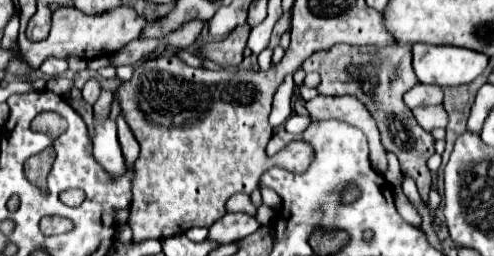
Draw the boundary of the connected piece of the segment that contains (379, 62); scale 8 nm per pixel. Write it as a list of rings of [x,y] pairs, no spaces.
[[[333,45],[331,49],[325,49],[325,51],[319,51],[319,53],[311,55],[311,59],[307,59],[307,63],[303,63],[303,71],[305,73],[317,71],[321,75],[321,83],[317,87],[317,91],[321,95],[329,95],[329,97],[353,95],[367,107],[367,111],[373,115],[373,119],[375,119],[375,123],[381,131],[381,141],[383,141],[385,149],[399,157],[401,171],[415,179],[419,195],[421,195],[424,202],[427,202],[429,187],[431,187],[431,173],[427,169],[427,159],[435,153],[435,139],[433,139],[431,133],[427,133],[423,127],[419,127],[419,123],[415,123],[415,117],[413,117],[411,109],[403,103],[403,93],[409,91],[413,85],[417,85],[417,77],[415,77],[413,67],[411,67],[411,47],[409,45],[395,45],[395,47],[385,47],[385,49],[379,47],[379,51],[377,51],[375,47]]]

